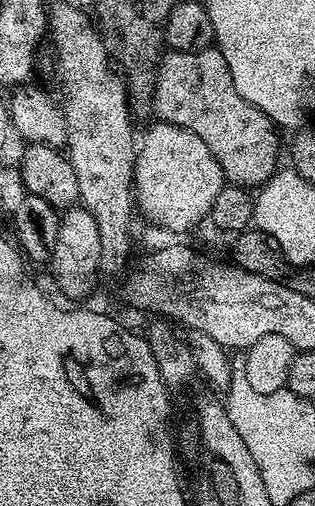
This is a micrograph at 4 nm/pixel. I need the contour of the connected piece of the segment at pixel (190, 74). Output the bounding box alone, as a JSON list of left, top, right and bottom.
[152,48,281,188]

